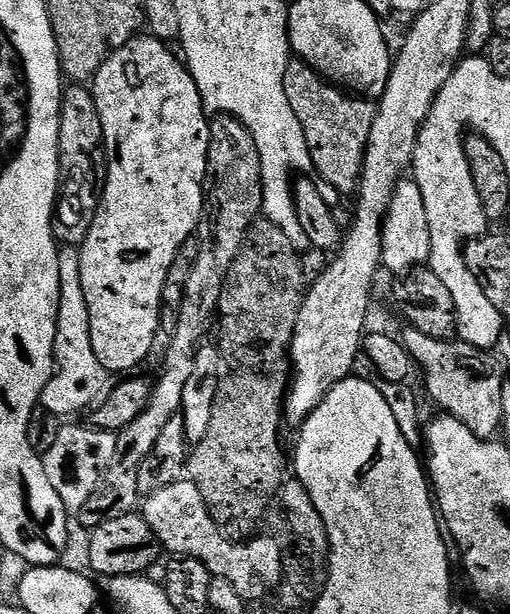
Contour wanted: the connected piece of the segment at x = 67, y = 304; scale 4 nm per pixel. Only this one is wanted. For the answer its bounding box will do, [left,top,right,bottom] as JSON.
[40,246,107,416]

